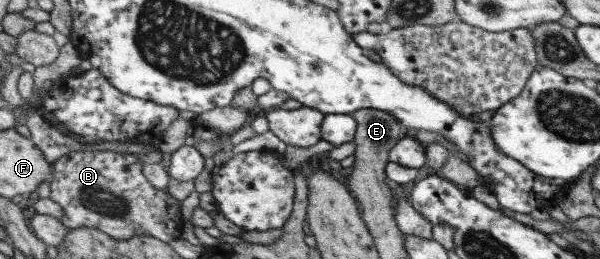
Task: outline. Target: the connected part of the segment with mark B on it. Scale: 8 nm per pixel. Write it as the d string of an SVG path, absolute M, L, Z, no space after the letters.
M111 150L106 151L79 151L79 152L71 152L59 159L56 159L52 162L52 172L53 177L50 180L50 198L57 204L59 204L64 210L66 217L62 217L61 221L69 228L78 228L78 227L90 227L95 228L96 230L101 230L105 232L108 236L118 240L126 240L133 236L151 236L161 241L169 243L173 238L180 237L181 229L183 224L185 223L184 217L180 214L180 201L175 200L167 189L155 189L149 183L149 180L144 176L142 172L143 163L133 156L133 154L128 153L117 153Z

